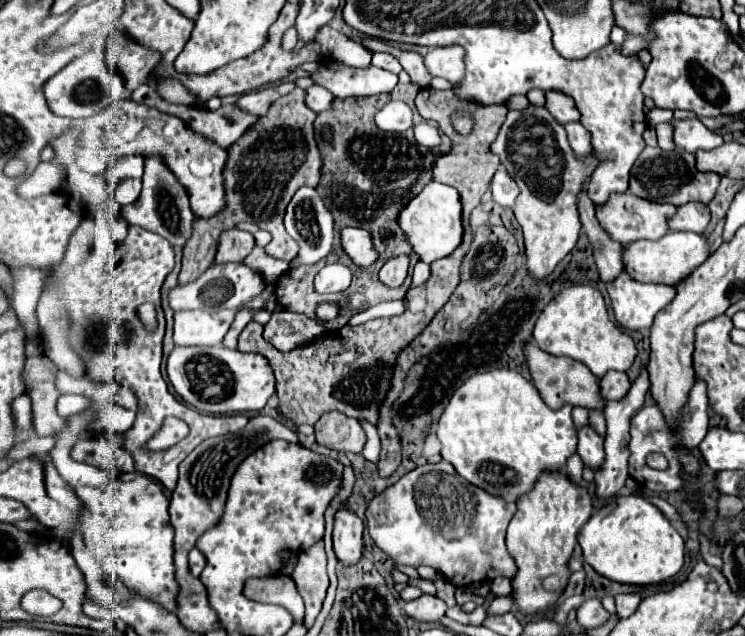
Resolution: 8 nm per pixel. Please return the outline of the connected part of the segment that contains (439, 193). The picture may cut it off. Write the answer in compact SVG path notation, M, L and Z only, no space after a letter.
M430 182L422 194L418 194L400 214L398 218L400 228L408 234L408 240L414 248L414 252L424 260L426 264L432 264L440 258L450 256L460 244L464 236L462 226L462 202L456 188L450 188L440 182Z

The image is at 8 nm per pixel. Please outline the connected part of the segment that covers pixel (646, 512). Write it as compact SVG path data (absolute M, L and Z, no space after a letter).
M618 496L610 506L602 506L582 528L578 538L584 562L598 574L622 584L660 584L684 566L684 538L670 520L642 496Z

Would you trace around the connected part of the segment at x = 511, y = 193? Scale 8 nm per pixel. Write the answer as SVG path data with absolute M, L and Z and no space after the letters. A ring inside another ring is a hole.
M498 168L498 172L494 174L494 180L492 180L492 198L496 204L504 206L504 208L510 208L518 196L518 186L514 180L510 180L510 176L506 174L506 170Z

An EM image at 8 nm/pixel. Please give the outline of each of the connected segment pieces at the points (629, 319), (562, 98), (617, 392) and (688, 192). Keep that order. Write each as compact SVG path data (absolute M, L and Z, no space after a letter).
M622 270L612 282L606 282L606 292L618 324L626 330L650 328L654 316L676 296L674 286L638 282L630 278L626 270Z
M548 90L546 92L546 108L550 110L550 114L554 114L554 118L562 124L566 122L576 122L580 120L578 116L578 108L576 108L574 100L558 90Z
M610 370L608 374L604 374L600 378L600 388L602 388L602 396L606 400L618 400L618 398L626 396L626 390L630 390L630 380L628 380L626 372Z
M646 148L638 162L634 164L634 170L630 172L630 186L628 192L652 200L652 202L670 202L674 206L682 206L686 202L702 202L708 204L720 186L720 176L714 172L700 172L694 166L694 156L684 150L662 150L662 148Z

